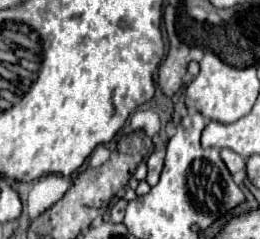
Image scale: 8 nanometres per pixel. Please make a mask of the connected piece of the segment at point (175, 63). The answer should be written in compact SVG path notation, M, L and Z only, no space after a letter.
M173 47L169 49L169 55L165 57L165 61L161 63L159 67L159 87L163 89L165 95L173 95L179 91L181 87L181 79L187 71L187 53L189 53L189 47Z

